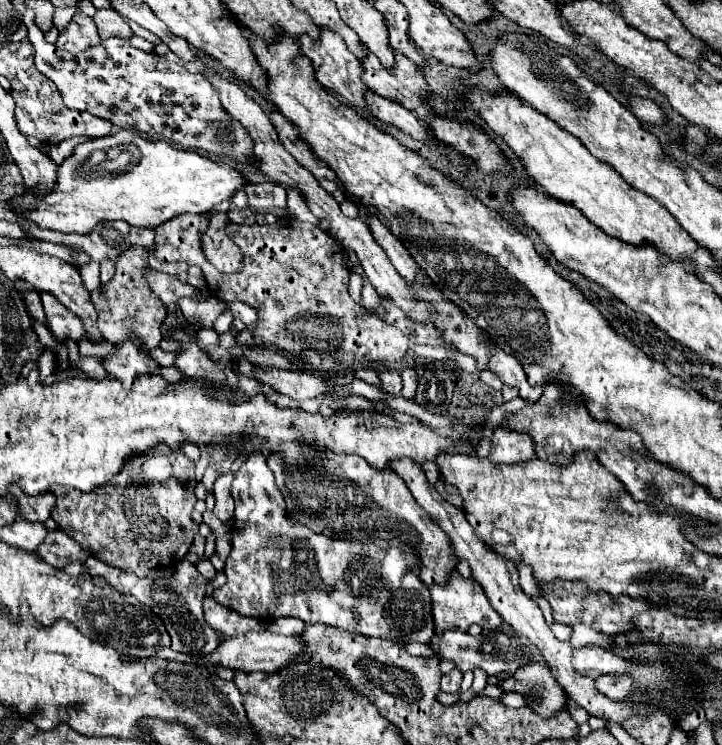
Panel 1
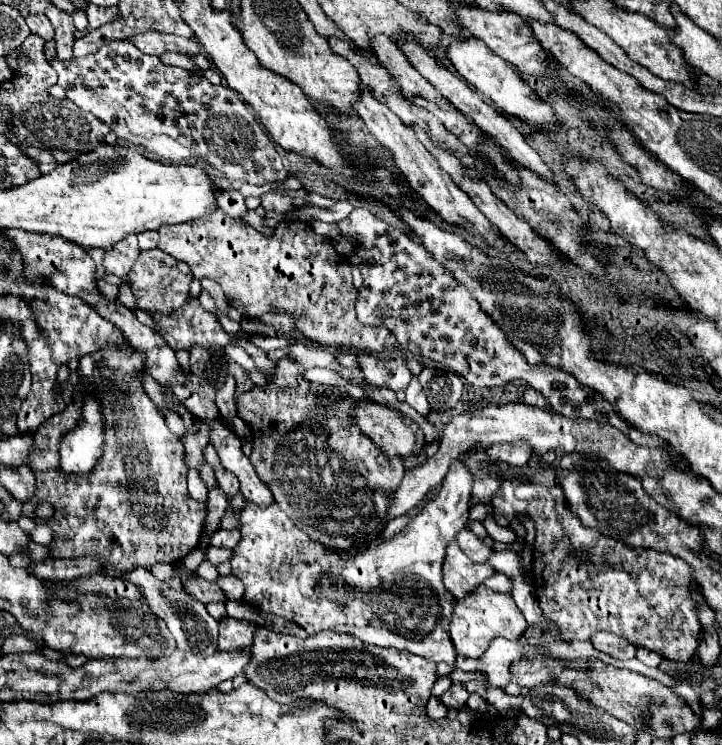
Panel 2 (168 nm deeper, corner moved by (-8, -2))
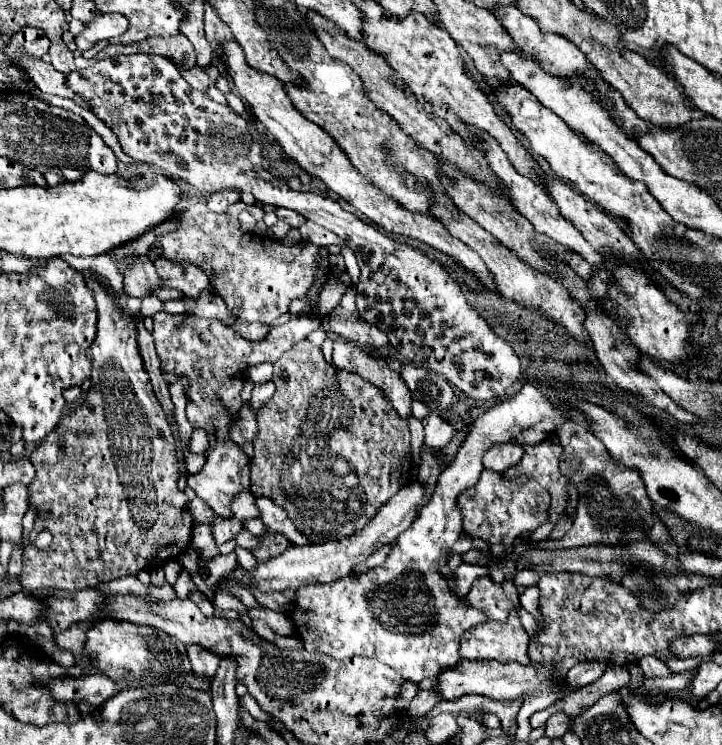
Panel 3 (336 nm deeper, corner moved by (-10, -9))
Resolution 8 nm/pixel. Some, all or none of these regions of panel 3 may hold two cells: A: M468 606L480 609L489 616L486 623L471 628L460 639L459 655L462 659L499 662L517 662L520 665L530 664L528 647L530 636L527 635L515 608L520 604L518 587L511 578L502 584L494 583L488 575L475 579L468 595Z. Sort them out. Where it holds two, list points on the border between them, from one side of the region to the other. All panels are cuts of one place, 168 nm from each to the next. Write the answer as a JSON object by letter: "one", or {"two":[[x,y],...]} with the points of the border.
{"A":{"two":[[514,612],[505,621],[490,620]]}}

